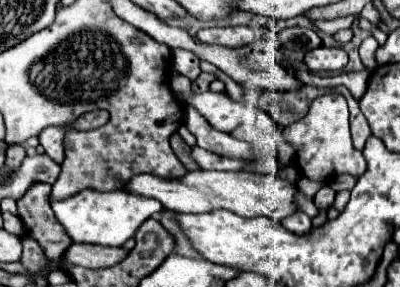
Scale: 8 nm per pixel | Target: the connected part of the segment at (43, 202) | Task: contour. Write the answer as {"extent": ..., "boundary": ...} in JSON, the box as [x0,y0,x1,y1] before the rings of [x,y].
{"extent":[16,182,72,260],"boundary":[[[34,182],[34,186],[26,190],[26,194],[16,202],[16,206],[26,232],[42,246],[46,258],[58,260],[72,240],[62,230],[62,224],[56,220],[48,202],[48,194],[50,184]]]}

